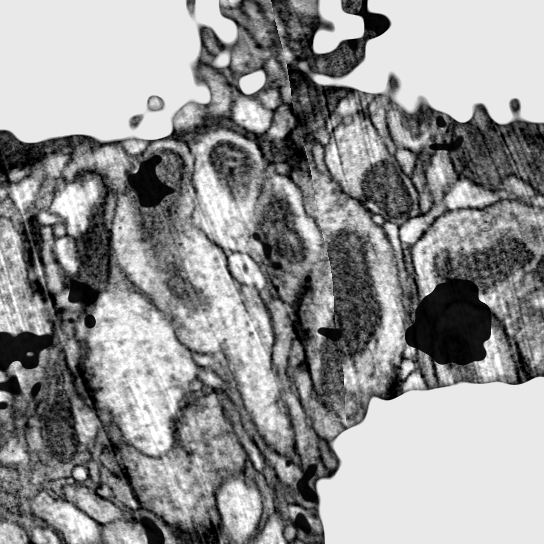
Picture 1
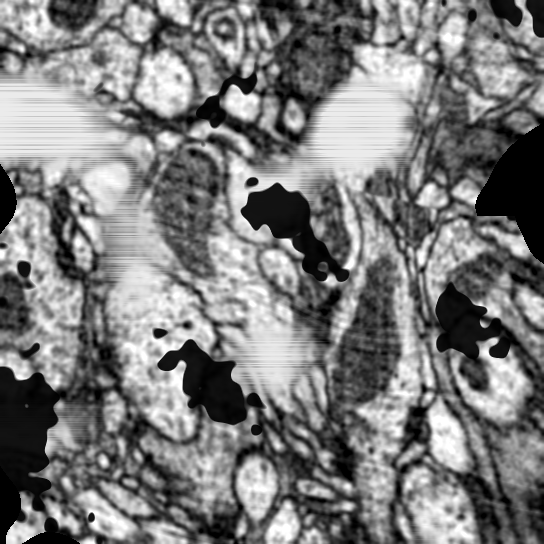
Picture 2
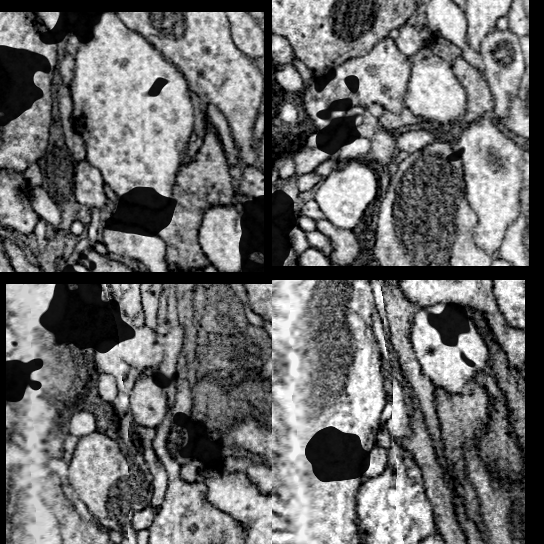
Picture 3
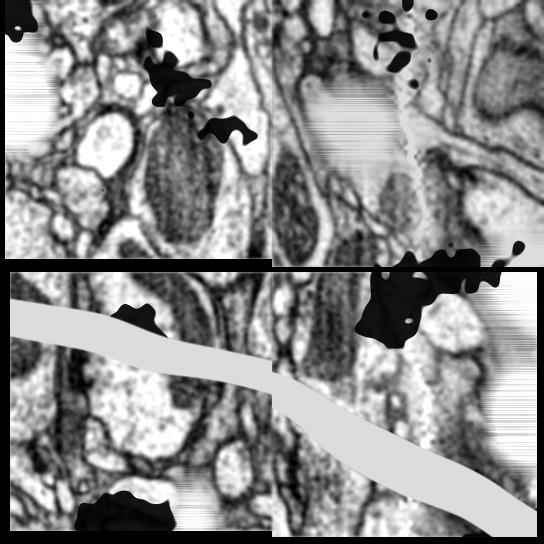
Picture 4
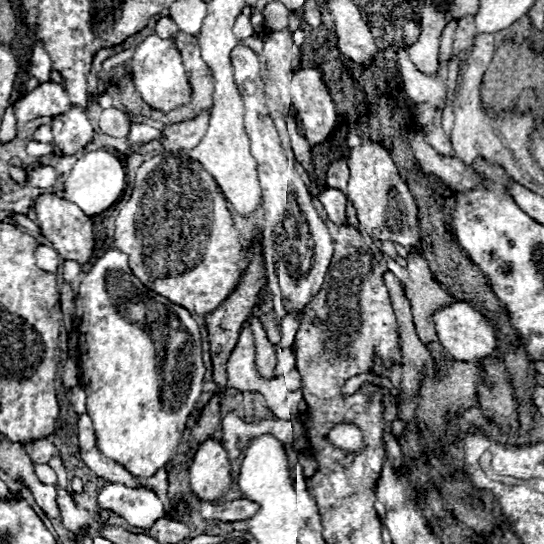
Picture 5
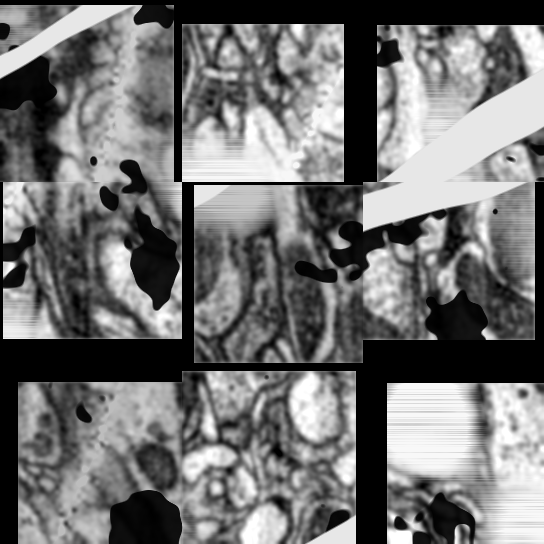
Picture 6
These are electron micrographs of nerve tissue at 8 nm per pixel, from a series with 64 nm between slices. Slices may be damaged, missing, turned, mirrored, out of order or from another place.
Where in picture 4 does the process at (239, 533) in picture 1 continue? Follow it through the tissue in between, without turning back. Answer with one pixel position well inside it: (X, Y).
(234, 473)

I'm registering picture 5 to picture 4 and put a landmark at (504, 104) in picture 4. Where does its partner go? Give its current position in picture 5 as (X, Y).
(502, 124)

